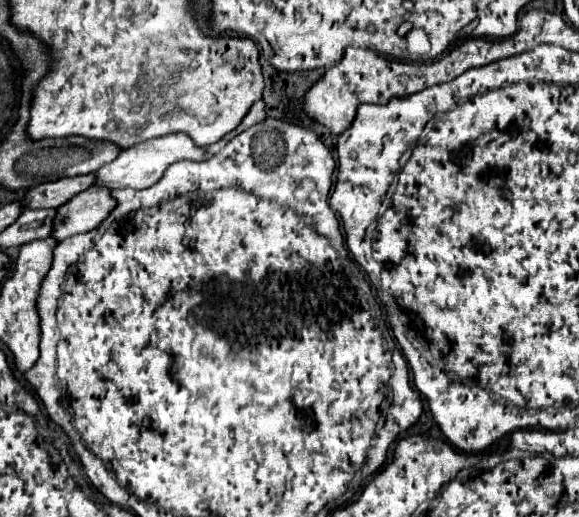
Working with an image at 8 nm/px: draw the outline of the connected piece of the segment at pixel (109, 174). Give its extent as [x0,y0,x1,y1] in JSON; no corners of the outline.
[98,100,266,190]

